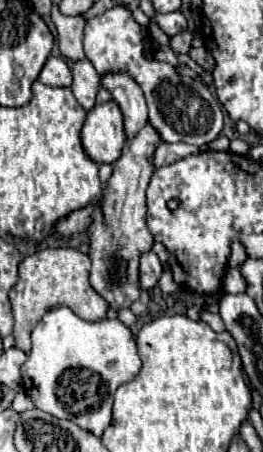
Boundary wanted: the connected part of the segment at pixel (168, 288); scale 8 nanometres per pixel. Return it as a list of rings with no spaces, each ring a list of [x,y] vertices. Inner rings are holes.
[[[164,269],[159,279],[158,286],[163,293],[169,295],[173,295],[177,292],[177,290],[178,291],[181,290],[181,287],[174,281],[170,269]]]

